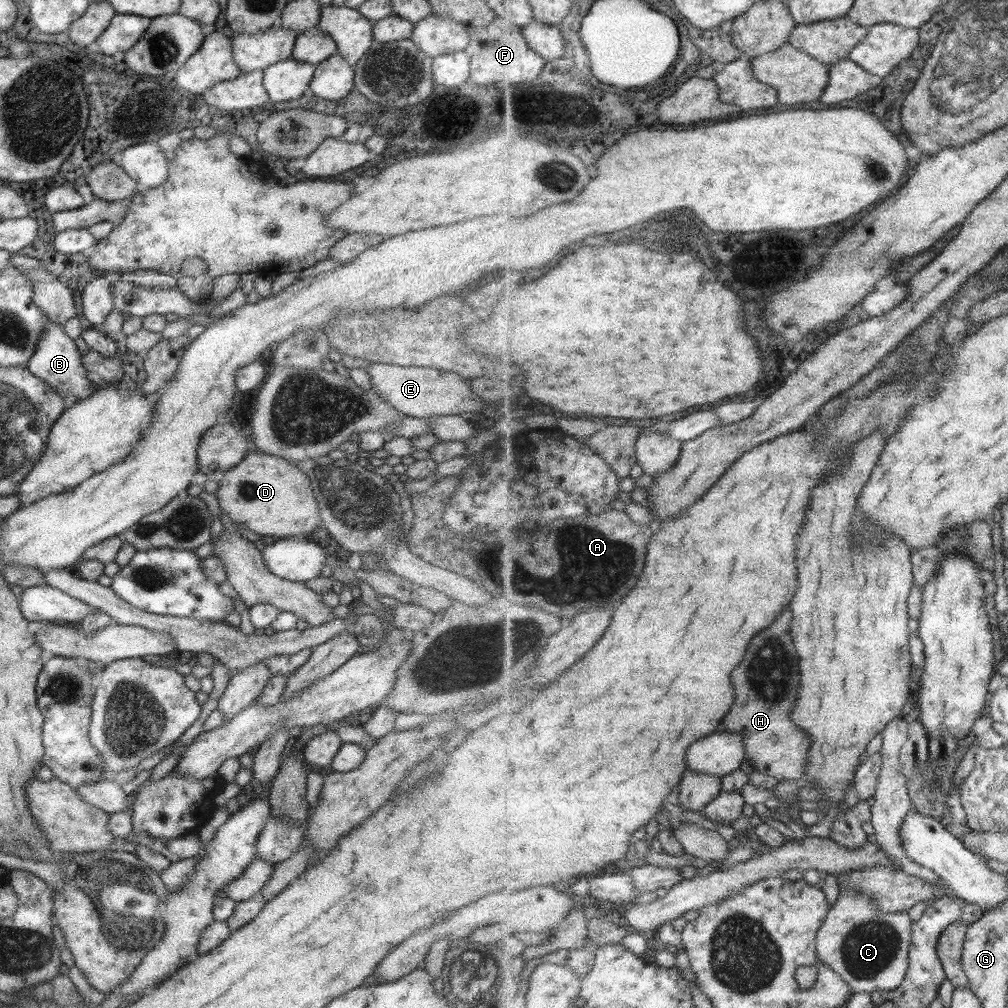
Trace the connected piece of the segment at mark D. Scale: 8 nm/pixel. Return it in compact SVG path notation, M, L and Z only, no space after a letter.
M248 449L246 455L237 465L227 471L224 471L223 477L219 482L219 487L214 494L219 504L221 514L225 514L232 523L241 523L251 532L258 534L264 540L271 539L301 539L311 534L321 524L319 508L313 498L311 486L307 476L295 468L294 463L279 457L265 454L259 450Z

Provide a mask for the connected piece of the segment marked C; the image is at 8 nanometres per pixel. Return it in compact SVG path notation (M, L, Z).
M847 889L840 891L837 900L829 909L828 917L817 935L817 956L819 962L837 972L853 987L853 993L893 991L905 981L909 967L909 947L912 943L912 924L907 912L879 912L871 895Z

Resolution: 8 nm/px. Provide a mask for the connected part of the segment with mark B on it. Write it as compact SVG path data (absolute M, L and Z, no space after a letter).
M47 320L46 328L40 334L33 356L31 356L29 362L26 362L25 367L39 380L48 384L50 388L58 390L61 396L73 396L76 401L87 398L85 395L87 392L89 393L89 386L92 386L89 383L90 377L82 365L82 356L73 344L73 340L65 335L63 328L59 324L49 320Z

